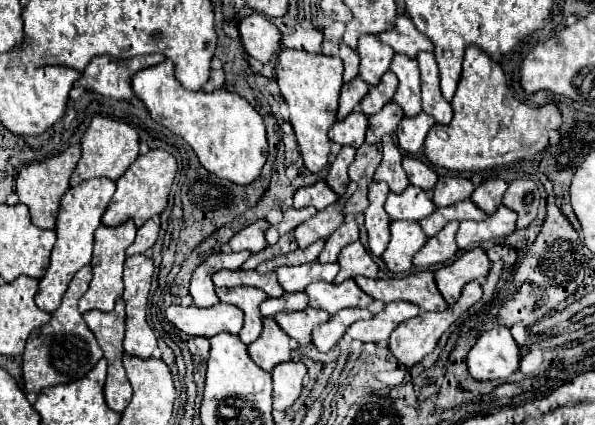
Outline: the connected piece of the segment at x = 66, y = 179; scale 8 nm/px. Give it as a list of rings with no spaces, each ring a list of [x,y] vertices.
[[[72,145],[70,149],[66,149],[64,153],[60,153],[56,157],[50,157],[42,163],[32,163],[32,165],[26,165],[20,169],[20,173],[16,177],[16,193],[20,197],[20,203],[30,207],[32,223],[36,227],[40,227],[40,229],[54,229],[56,227],[60,199],[70,189],[70,175],[74,173],[80,157],[82,157],[80,147]]]

